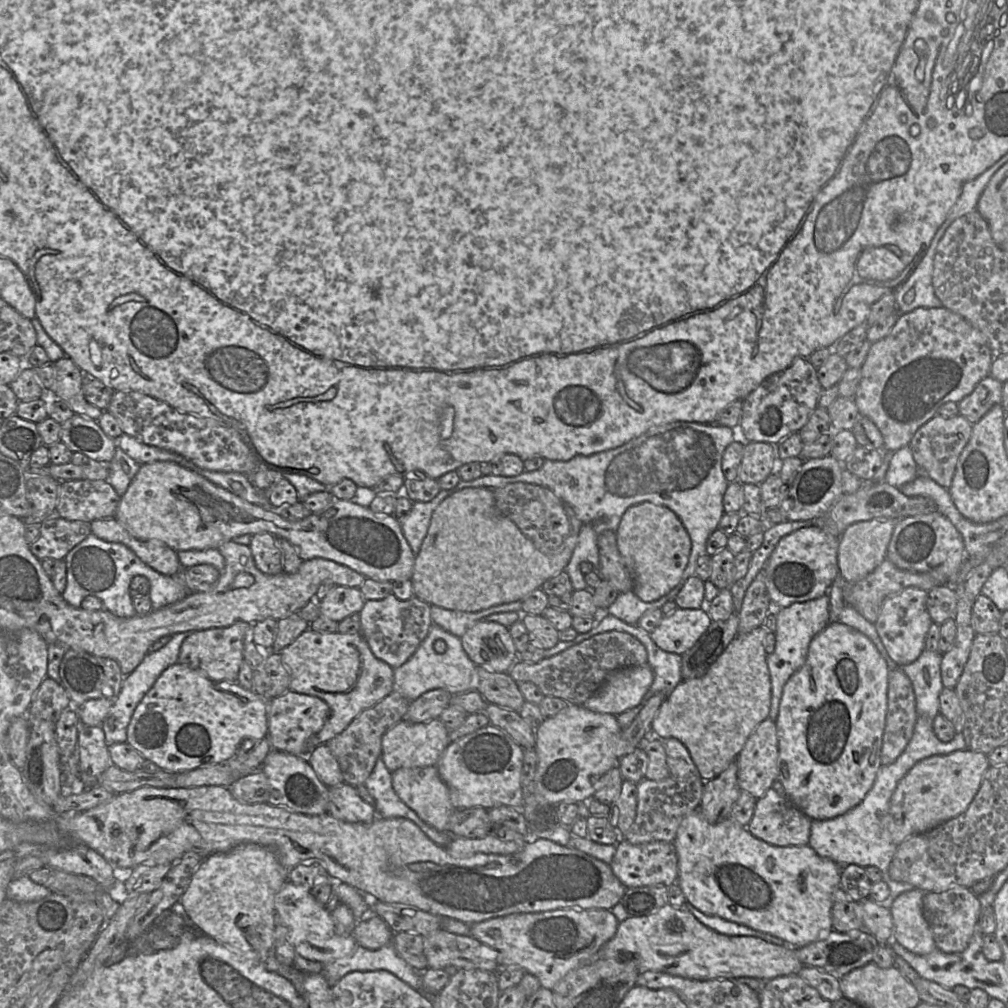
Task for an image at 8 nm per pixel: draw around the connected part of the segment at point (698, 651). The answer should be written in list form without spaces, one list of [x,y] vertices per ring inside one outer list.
[[[733,612],[726,620],[711,621],[708,629],[695,645],[681,655],[682,679],[690,680],[703,677],[736,637],[738,625],[739,613],[737,612]]]

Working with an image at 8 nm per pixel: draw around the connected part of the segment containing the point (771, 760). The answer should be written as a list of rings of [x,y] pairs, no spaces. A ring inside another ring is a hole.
[[[767,718],[749,736],[736,758],[738,785],[757,800],[778,777],[778,738],[776,723]]]

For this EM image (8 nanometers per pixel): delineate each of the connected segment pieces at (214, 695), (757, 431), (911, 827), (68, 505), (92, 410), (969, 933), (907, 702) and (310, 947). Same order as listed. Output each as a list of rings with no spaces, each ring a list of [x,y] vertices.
[[[179,662],[169,666],[137,705],[127,728],[127,742],[148,761],[169,772],[185,772],[243,753],[245,739],[260,741],[267,737],[268,701],[238,682],[213,681],[198,670]]]
[[[807,358],[795,359],[787,368],[760,383],[743,400],[738,436],[745,442],[765,442],[777,445],[793,433],[798,433],[818,407],[822,387],[817,369]]]
[[[968,749],[919,761],[899,782],[893,793],[889,811],[882,820],[882,838],[899,846],[905,839],[928,832],[964,813],[980,789],[983,775],[989,767],[987,755]]]
[[[106,480],[60,481],[56,515],[91,523],[114,518],[120,496]]]
[[[64,357],[53,363],[56,371],[56,391],[55,396],[65,401],[75,414],[98,420],[103,413],[101,409],[88,403],[84,397],[82,386],[85,379],[85,374],[80,368],[69,358]]]
[[[952,886],[942,892],[925,892],[923,897],[923,915],[927,920],[937,945],[946,953],[962,952],[973,936],[975,926],[982,913],[978,896],[969,887]]]
[[[901,667],[889,672],[888,707],[881,749],[882,766],[893,763],[911,740],[916,724],[912,683]]]
[[[287,881],[276,894],[274,907],[277,923],[287,928],[289,941],[301,958],[325,964],[349,955],[358,946],[351,934],[336,933],[331,913],[314,899],[310,889]]]

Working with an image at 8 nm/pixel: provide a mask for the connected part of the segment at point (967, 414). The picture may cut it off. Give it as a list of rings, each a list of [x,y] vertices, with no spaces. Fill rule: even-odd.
[[[992,376],[983,378],[974,390],[958,402],[959,414],[972,425],[977,423],[994,405],[1002,403],[1003,383]]]

